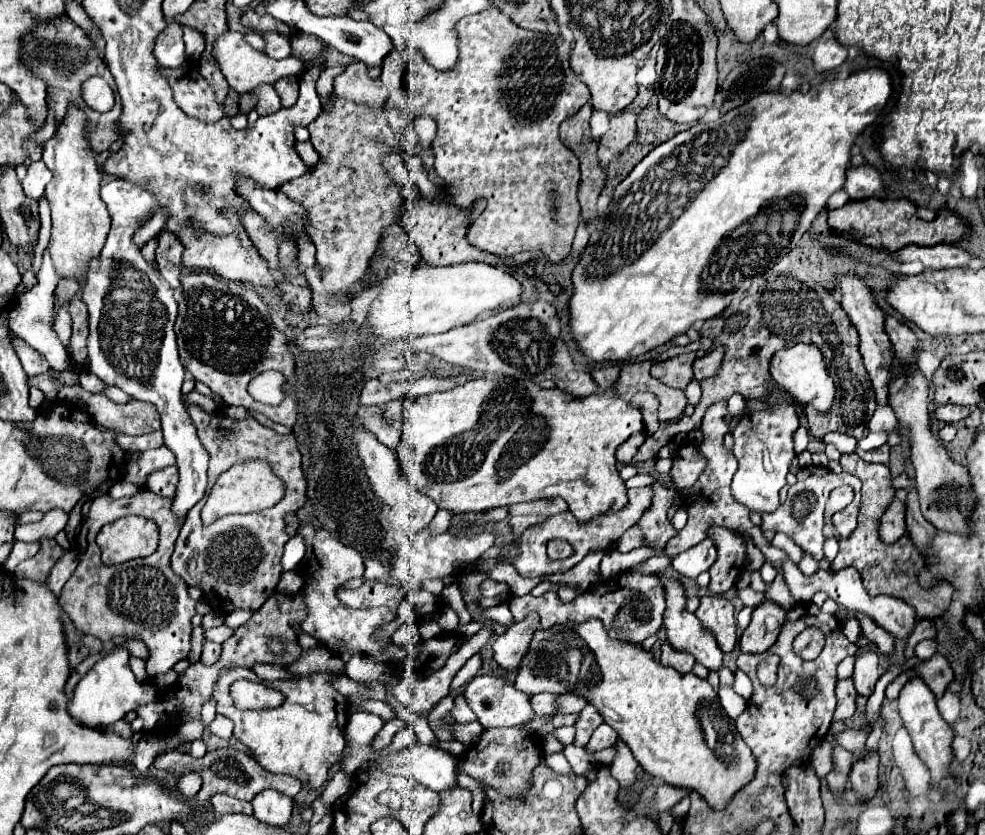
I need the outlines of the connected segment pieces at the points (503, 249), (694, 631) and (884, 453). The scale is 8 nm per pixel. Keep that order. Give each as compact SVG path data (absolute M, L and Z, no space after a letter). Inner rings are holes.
M496 7L462 18L456 24L456 32L460 56L452 70L436 70L418 50L394 48L383 61L380 80L389 92L385 106L388 109L400 108L406 112L408 120L403 148L413 153L417 144L422 146L418 134L410 128L410 120L418 116L430 116L436 122L436 136L432 140L434 170L446 182L446 198L456 206L470 206L476 198L488 200L488 210L484 210L482 216L478 216L478 220L468 228L468 242L502 258L536 248L542 250L552 262L560 262L568 256L574 232L580 224L580 206L576 202L580 170L576 154L562 144L558 128L590 100L588 86L570 68L570 44L560 36L524 30ZM407 70L408 89L403 85ZM510 70L512 104L506 100L504 92L508 88L506 80ZM550 186L552 190L556 188L556 198L548 194Z
M662 578L662 584L666 588L666 612L664 612L664 628L666 628L666 636L668 642L674 650L678 652L688 652L696 658L696 662L704 664L708 670L718 670L722 664L722 652L720 646L714 638L714 634L710 630L702 630L702 622L694 616L686 612L686 596L684 596L684 588L680 582L674 580L666 580Z
M884 444L882 448L876 448L876 450L870 450L870 452L864 452L862 458L868 460L868 462L884 462L884 464L888 464L888 458L890 458L890 446Z

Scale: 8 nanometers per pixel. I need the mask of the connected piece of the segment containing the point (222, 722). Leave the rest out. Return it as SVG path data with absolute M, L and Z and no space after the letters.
M216 714L216 718L212 720L212 724L208 726L208 730L220 738L230 738L232 736L232 728L234 728L234 722L222 714Z

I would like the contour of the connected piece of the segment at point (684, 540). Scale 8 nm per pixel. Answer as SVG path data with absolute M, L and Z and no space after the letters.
M720 400L720 402L712 404L708 408L708 412L704 414L704 418L702 418L700 430L704 434L704 440L700 444L700 454L704 454L708 458L708 466L706 466L704 474L700 474L696 486L692 486L692 490L688 490L688 494L693 495L684 496L687 502L692 502L688 506L688 524L684 526L682 532L678 532L674 538L668 540L662 556L652 556L646 561L636 564L631 570L642 574L662 574L666 568L670 568L672 558L676 558L680 552L688 550L690 546L696 546L698 542L702 542L706 538L708 526L722 524L722 526L728 526L730 530L736 530L736 532L748 532L752 536L752 540L758 544L758 548L762 550L762 554L766 556L766 560L774 564L778 574L776 574L772 586L766 590L766 596L768 596L768 600L772 600L772 602L776 602L776 604L780 604L780 606L784 606L788 610L794 604L794 598L792 598L792 594L788 590L788 584L782 578L782 564L788 560L788 554L784 550L780 550L780 548L772 548L766 542L766 538L762 536L762 530L758 526L752 526L752 522L748 518L748 508L744 504L740 504L736 498L732 498L732 494L730 494L730 480L732 480L732 474L736 472L736 458L734 458L734 454L730 450L724 448L724 430L728 430L728 424L724 422L724 414L726 414L726 400Z

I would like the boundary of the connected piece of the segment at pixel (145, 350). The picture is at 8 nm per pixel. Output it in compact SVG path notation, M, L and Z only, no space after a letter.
M122 178L104 184L102 198L112 216L112 230L108 232L100 256L90 258L86 286L82 288L82 300L90 312L90 372L94 372L108 386L118 386L132 398L152 402L158 408L164 444L176 454L176 466L180 470L174 512L186 516L186 512L204 496L210 456L200 444L196 426L182 402L180 388L184 382L184 366L178 360L174 334L178 306L172 296L172 288L160 278L156 266L142 256L142 248L134 244L134 234L150 222L152 212L158 206L158 198L136 184L124 182Z

